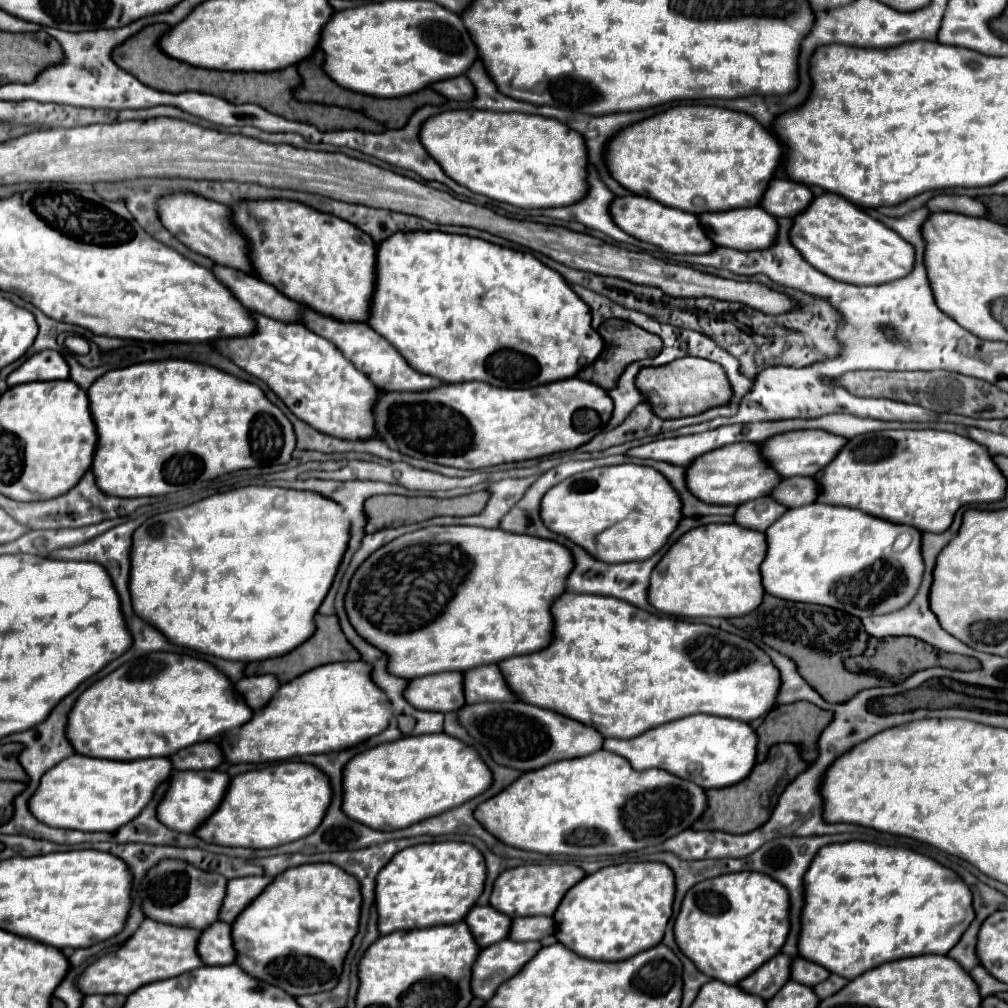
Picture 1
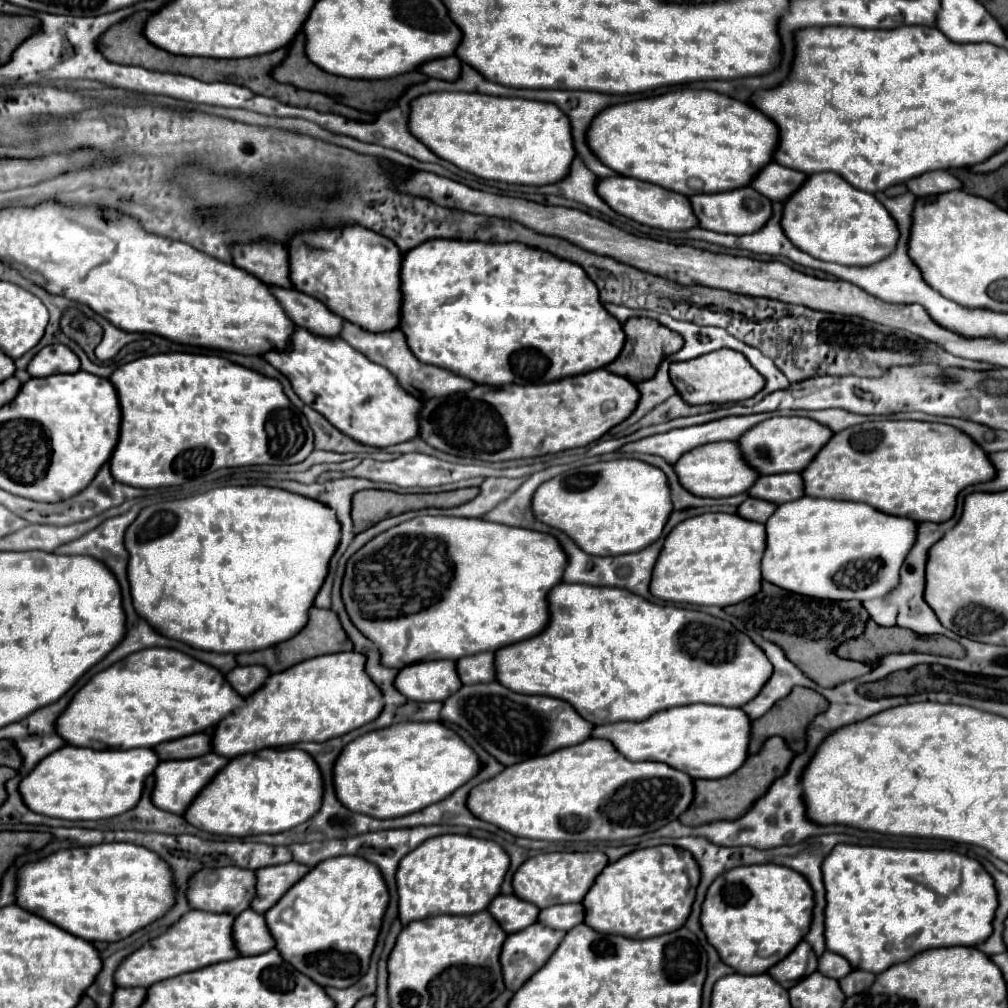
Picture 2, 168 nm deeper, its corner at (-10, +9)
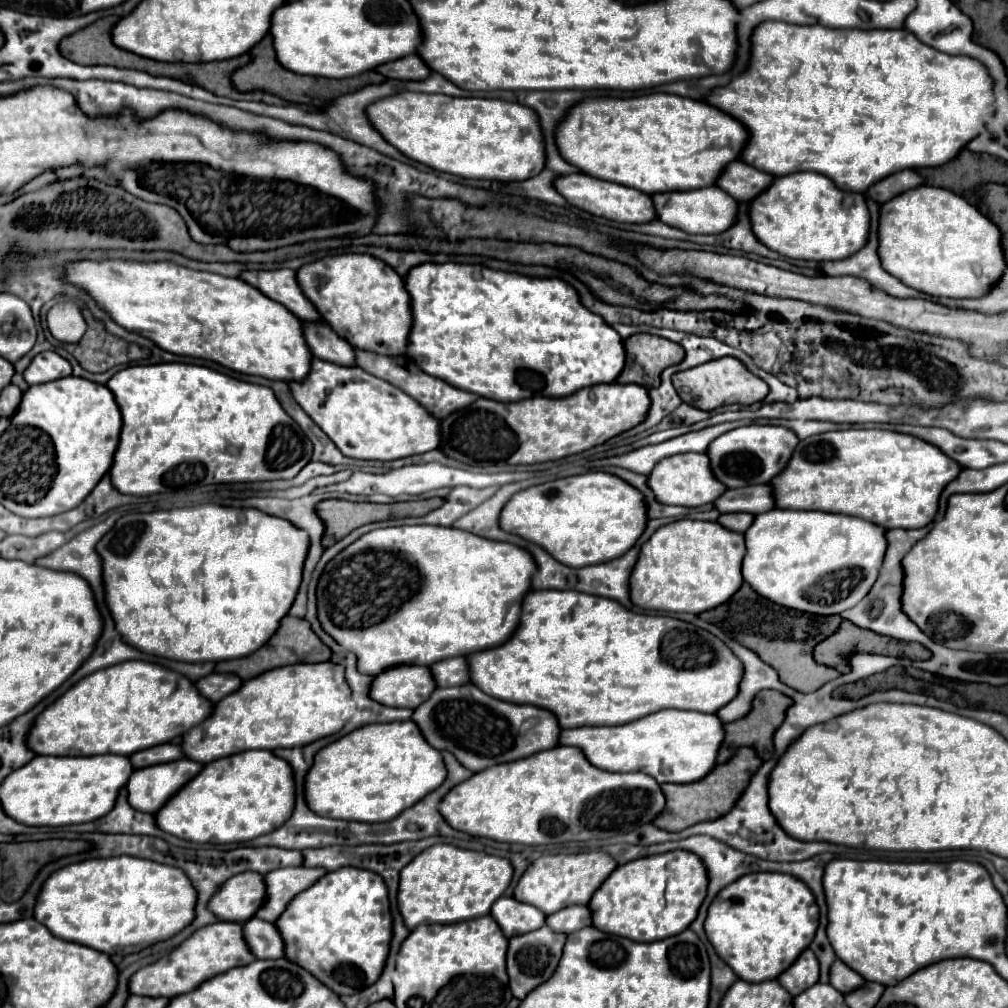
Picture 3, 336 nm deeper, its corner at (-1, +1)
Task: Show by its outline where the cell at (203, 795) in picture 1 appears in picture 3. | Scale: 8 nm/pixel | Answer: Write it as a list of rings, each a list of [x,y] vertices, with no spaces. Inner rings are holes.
[[[177,759],[143,769],[135,769],[127,781],[129,805],[137,811],[157,813],[169,797],[173,797],[199,771],[201,763],[191,759]]]

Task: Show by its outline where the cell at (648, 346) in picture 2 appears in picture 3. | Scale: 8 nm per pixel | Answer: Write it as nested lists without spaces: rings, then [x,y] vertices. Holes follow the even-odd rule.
[[[637,333],[625,339],[627,361],[619,375],[619,383],[637,383],[653,389],[661,381],[663,369],[679,365],[685,357],[681,345],[649,333]]]

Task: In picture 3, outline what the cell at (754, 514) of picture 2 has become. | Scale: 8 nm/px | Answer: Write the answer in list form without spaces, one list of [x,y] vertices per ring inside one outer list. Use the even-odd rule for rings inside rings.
[[[727,513],[727,515],[719,515],[717,523],[723,525],[725,529],[729,531],[735,531],[735,533],[745,533],[749,529],[749,525],[753,523],[753,515],[749,513]]]

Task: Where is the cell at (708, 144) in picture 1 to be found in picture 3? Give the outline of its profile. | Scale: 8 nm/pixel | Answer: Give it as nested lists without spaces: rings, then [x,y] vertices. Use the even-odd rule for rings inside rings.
[[[647,93],[627,99],[585,97],[559,121],[555,143],[561,157],[581,173],[653,195],[715,185],[723,167],[739,159],[747,131],[737,119],[703,101]]]

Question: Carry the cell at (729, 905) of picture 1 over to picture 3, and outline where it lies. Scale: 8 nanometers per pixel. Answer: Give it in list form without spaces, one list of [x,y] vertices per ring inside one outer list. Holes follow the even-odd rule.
[[[749,873],[733,885],[727,885],[711,903],[709,915],[705,921],[705,933],[713,943],[715,951],[723,961],[731,965],[739,979],[759,983],[777,979],[785,969],[789,969],[795,959],[811,945],[815,931],[819,927],[819,907],[813,893],[801,879],[783,873]]]

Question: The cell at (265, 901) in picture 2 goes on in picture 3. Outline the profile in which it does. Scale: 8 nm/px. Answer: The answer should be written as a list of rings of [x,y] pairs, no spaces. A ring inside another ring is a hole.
[[[289,867],[289,869],[277,869],[273,873],[267,873],[265,875],[267,899],[265,905],[257,911],[257,917],[275,923],[285,911],[287,903],[295,895],[311,887],[325,873],[327,869],[313,869],[313,867]]]

